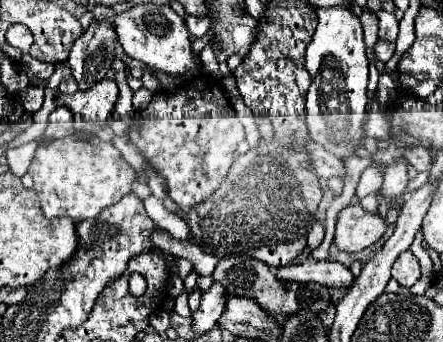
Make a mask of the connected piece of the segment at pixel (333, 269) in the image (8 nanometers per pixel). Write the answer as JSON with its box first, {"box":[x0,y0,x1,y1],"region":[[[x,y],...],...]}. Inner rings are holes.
{"box":[275,260,355,290],"region":[[[305,260],[303,264],[297,266],[283,266],[275,270],[275,276],[279,280],[289,280],[289,282],[317,282],[327,288],[337,288],[337,290],[349,290],[355,284],[353,272],[341,264],[341,262],[331,262],[331,260]]]}

